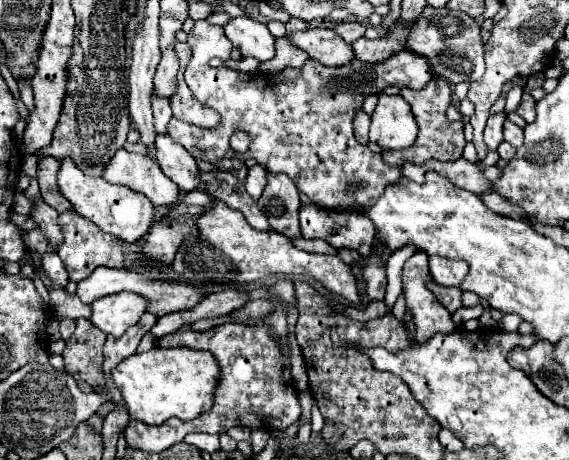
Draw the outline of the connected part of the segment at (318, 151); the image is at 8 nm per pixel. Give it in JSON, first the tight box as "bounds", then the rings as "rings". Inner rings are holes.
{"bounds":[168,20,432,208],"rings":[[[206,20],[196,22],[188,32],[188,46],[192,48],[192,60],[184,72],[186,84],[198,102],[214,108],[222,116],[220,126],[214,130],[202,130],[176,118],[170,120],[168,136],[172,136],[172,142],[184,146],[196,160],[216,164],[222,158],[254,158],[258,164],[264,164],[268,172],[288,174],[298,190],[312,202],[328,208],[344,204],[344,196],[348,196],[346,188],[350,186],[358,190],[352,194],[352,204],[370,208],[388,184],[402,180],[402,172],[396,166],[384,164],[382,156],[356,142],[352,120],[368,94],[378,94],[386,86],[424,88],[428,80],[432,80],[432,70],[424,56],[404,50],[380,64],[354,60],[340,68],[328,68],[310,58],[302,68],[284,68],[266,82],[264,74],[210,66],[212,58],[230,58],[230,40],[224,36],[222,26],[214,26]],[[238,130],[248,132],[252,138],[244,154],[230,148],[230,136]]]}

